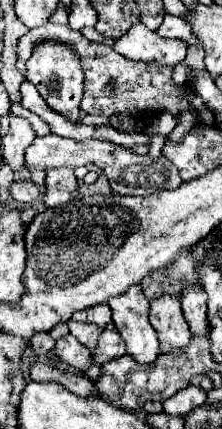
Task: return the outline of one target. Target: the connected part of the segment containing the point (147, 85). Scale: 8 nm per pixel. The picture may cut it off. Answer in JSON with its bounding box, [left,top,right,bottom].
[18,24,190,118]

